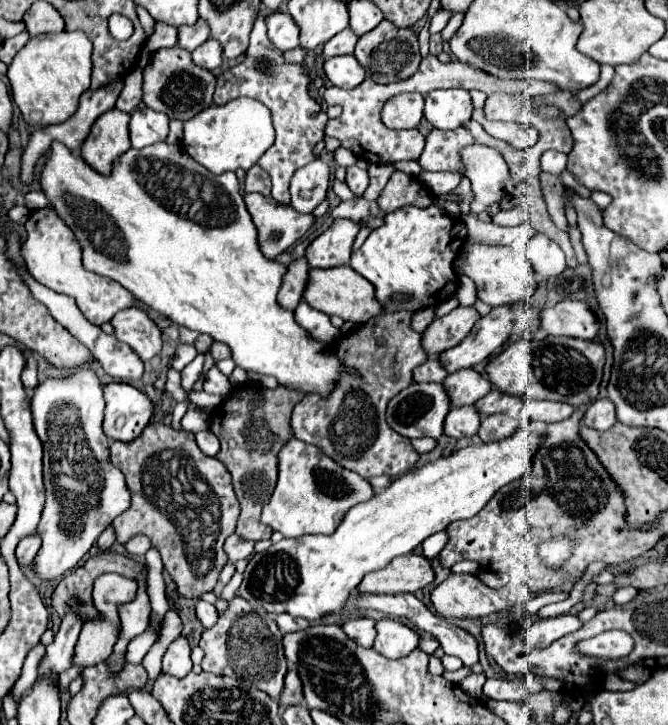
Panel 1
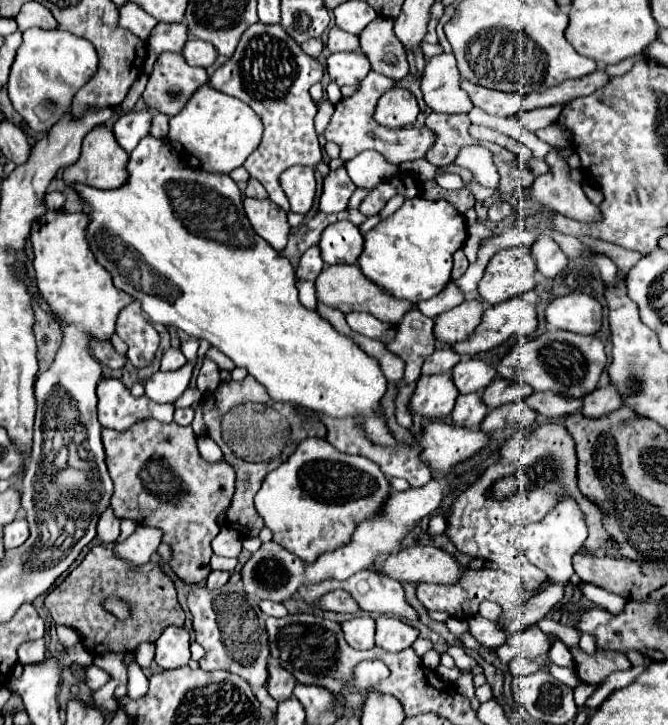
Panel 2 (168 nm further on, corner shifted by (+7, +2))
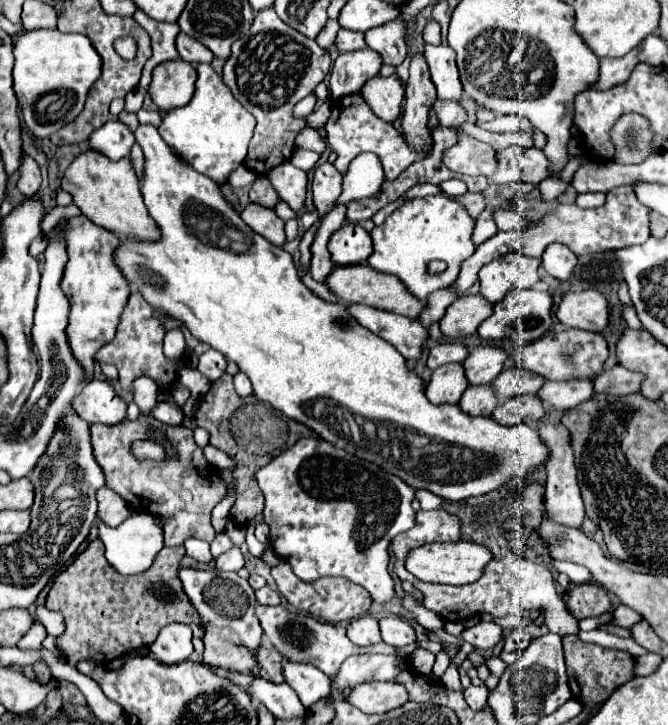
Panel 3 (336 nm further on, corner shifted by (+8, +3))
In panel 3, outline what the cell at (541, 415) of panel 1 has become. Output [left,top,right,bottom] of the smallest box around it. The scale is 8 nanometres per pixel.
[538,380,594,410]

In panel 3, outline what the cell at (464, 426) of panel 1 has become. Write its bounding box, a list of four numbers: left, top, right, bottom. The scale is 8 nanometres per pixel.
[458,386,498,416]

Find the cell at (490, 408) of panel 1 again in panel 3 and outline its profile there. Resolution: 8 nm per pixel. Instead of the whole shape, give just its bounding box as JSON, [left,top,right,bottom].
[492,368,546,400]

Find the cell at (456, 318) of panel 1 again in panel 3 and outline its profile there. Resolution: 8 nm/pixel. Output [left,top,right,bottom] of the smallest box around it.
[440,296,492,340]

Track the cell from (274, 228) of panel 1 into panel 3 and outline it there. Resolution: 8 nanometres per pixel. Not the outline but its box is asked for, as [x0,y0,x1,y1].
[240,204,286,246]

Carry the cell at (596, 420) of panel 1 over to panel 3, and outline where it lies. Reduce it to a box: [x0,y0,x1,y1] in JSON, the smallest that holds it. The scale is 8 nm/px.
[594,364,644,396]

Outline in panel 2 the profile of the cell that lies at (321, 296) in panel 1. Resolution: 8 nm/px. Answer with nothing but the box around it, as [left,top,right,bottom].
[315,265,413,323]

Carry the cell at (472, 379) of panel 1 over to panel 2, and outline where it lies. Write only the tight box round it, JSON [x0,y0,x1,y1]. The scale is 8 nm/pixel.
[453,359,495,393]

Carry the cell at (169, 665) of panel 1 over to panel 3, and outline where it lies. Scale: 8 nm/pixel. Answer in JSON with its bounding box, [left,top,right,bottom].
[148,624,192,664]

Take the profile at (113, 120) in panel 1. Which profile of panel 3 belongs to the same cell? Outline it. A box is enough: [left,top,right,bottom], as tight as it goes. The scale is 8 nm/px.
[62,150,160,240]

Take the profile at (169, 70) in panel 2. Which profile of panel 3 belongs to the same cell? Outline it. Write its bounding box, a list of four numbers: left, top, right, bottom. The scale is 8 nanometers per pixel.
[150,60,196,110]

